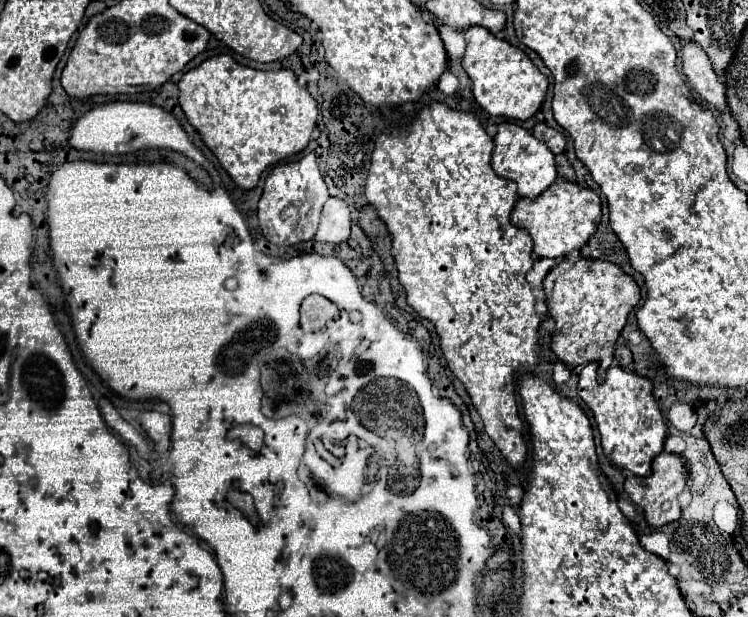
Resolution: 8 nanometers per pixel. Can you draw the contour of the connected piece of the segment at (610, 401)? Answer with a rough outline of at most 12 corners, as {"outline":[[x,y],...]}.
{"outline":[[622,367],[578,393],[604,455],[638,477],[668,437],[652,383]]}

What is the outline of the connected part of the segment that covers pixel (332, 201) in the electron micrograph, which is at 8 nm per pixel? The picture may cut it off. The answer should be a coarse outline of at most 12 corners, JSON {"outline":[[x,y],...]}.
{"outline":[[330,197],[322,207],[314,241],[342,243],[350,237],[350,209]]}

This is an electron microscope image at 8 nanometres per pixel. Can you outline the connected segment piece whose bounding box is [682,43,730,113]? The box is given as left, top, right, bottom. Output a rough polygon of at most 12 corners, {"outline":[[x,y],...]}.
{"outline":[[682,43],[682,71],[720,113],[730,113],[726,87],[704,49]]}

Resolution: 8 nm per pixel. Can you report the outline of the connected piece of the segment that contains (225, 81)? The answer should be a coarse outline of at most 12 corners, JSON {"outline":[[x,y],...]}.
{"outline":[[216,55],[180,107],[240,189],[300,153],[318,105],[294,71]]}

